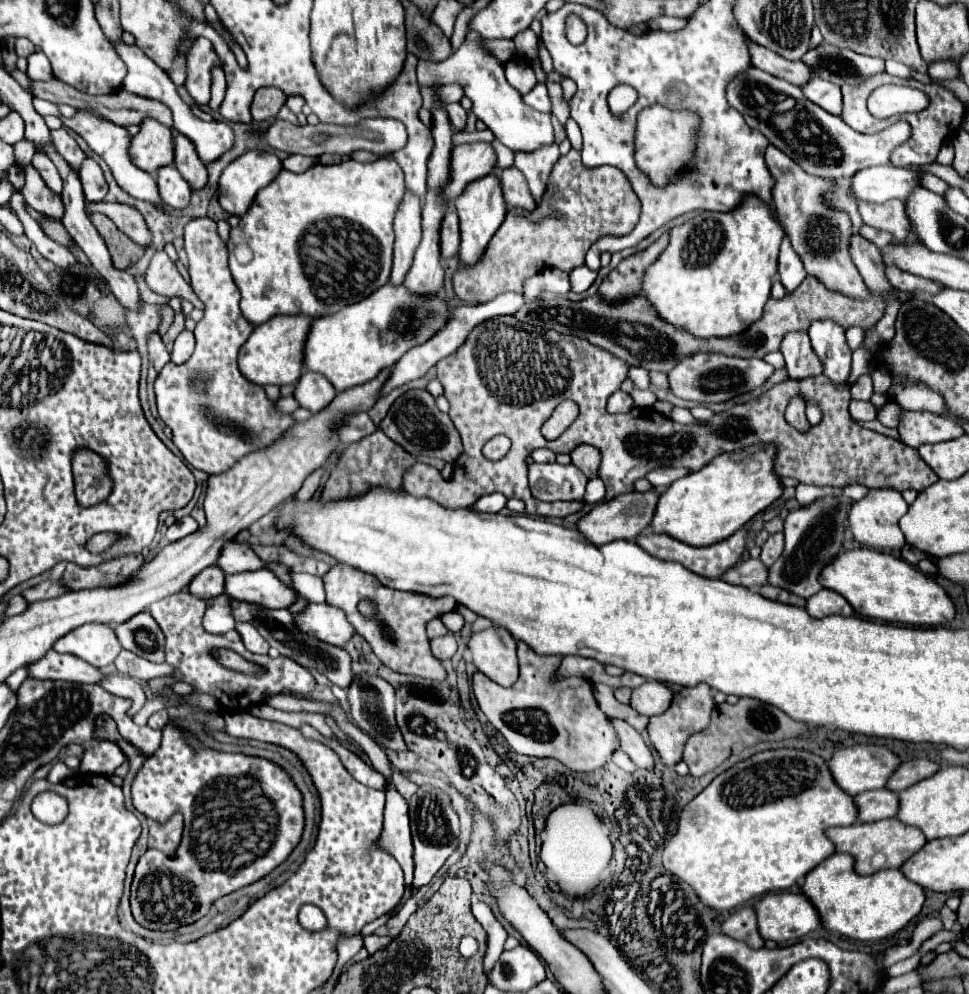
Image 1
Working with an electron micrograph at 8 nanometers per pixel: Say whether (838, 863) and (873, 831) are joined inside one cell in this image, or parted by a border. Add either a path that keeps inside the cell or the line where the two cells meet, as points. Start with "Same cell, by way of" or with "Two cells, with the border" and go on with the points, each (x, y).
Two cells, with the border (836, 852), (850, 854), (851, 856), (853, 856), (855, 870), (859, 874), (869, 875), (872, 874), (874, 871)

